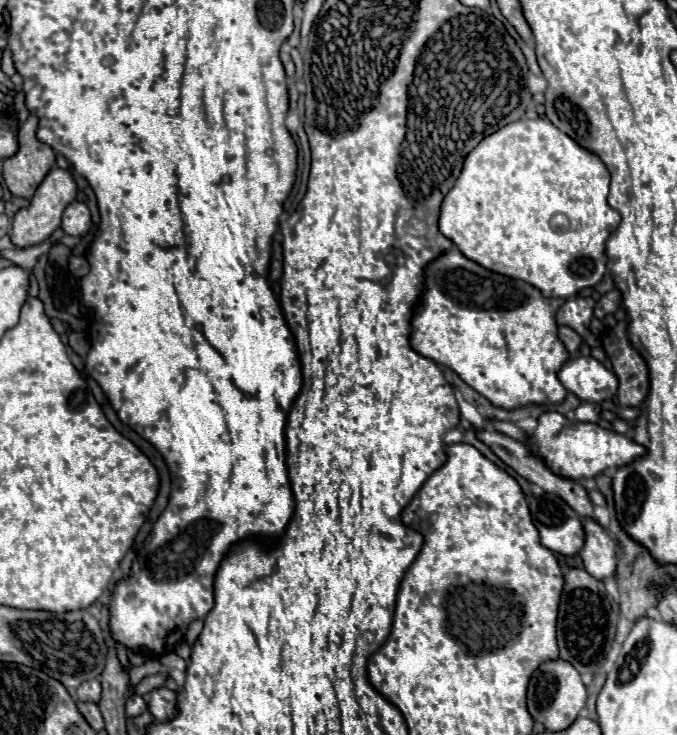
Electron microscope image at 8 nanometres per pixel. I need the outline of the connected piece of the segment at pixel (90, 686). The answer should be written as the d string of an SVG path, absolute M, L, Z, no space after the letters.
M88 680L88 682L84 682L78 688L78 700L82 700L82 702L94 702L94 704L98 704L100 696L102 696L102 686L100 686L98 680Z

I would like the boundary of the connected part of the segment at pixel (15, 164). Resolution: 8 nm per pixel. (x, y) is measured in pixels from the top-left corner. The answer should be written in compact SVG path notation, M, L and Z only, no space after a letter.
M30 116L18 130L18 152L10 158L4 160L2 176L6 182L8 174L8 190L12 196L22 196L22 198L32 198L38 184L44 180L48 170L56 164L54 150L40 142L36 138L36 128L38 128L38 118Z

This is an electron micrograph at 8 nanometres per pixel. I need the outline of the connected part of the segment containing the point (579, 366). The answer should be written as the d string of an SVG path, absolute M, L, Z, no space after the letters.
M572 358L568 360L560 374L560 382L566 390L576 394L584 402L604 402L616 396L618 378L602 362L594 358Z

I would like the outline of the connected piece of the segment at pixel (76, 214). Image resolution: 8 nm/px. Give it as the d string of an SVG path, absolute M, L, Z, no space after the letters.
M82 202L68 204L68 208L64 210L64 216L62 216L62 228L66 234L82 236L90 230L90 224L92 224L92 216L90 216L90 210L86 204L82 204Z

